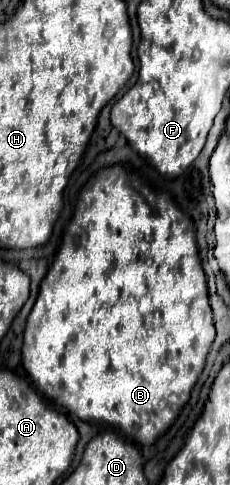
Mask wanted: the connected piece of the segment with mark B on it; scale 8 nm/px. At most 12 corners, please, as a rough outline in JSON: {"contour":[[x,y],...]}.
{"contour":[[80,192],[26,320],[34,386],[142,446],[214,342],[194,224]]}

